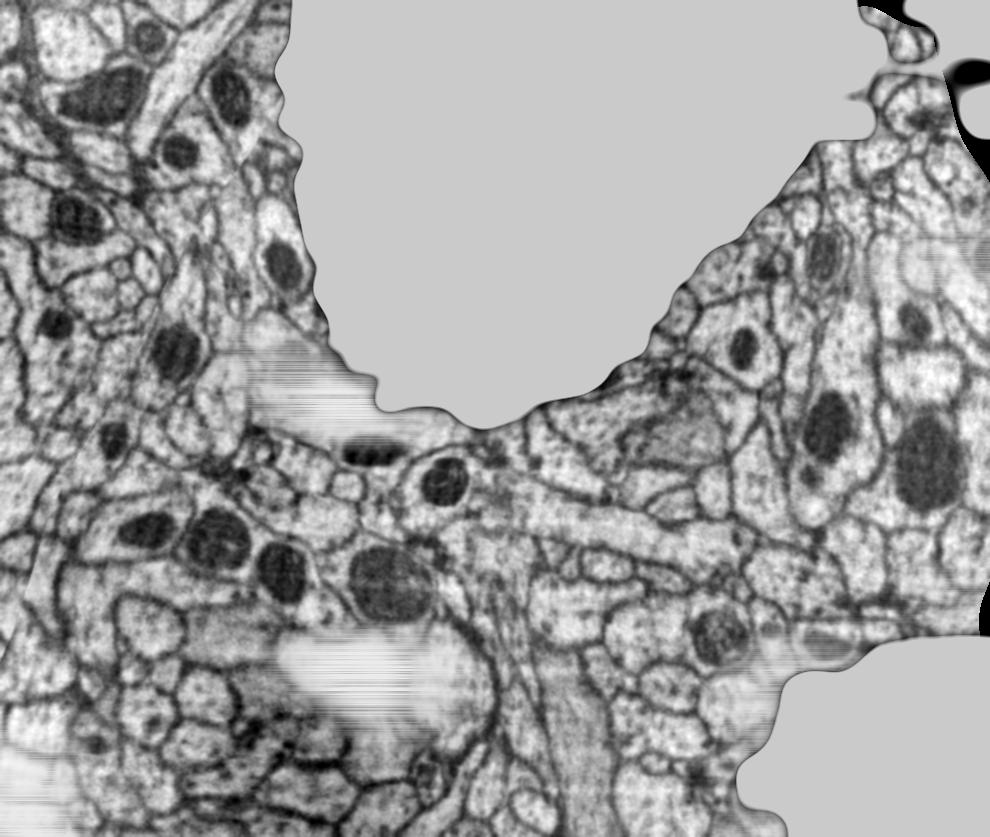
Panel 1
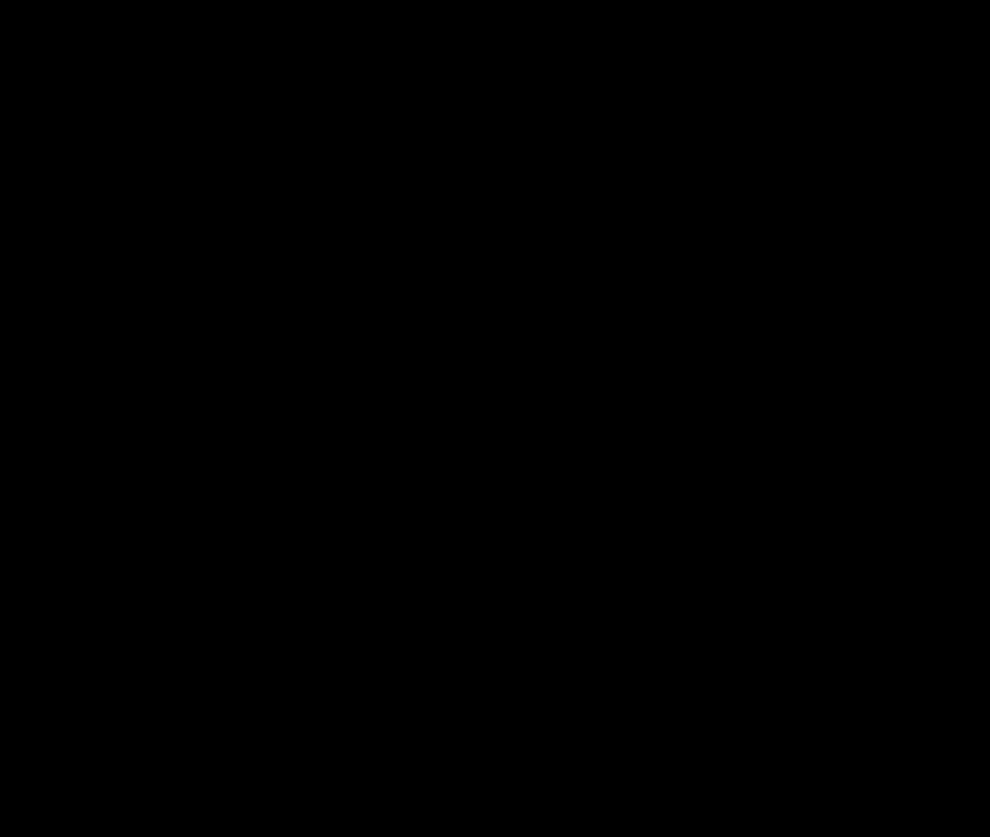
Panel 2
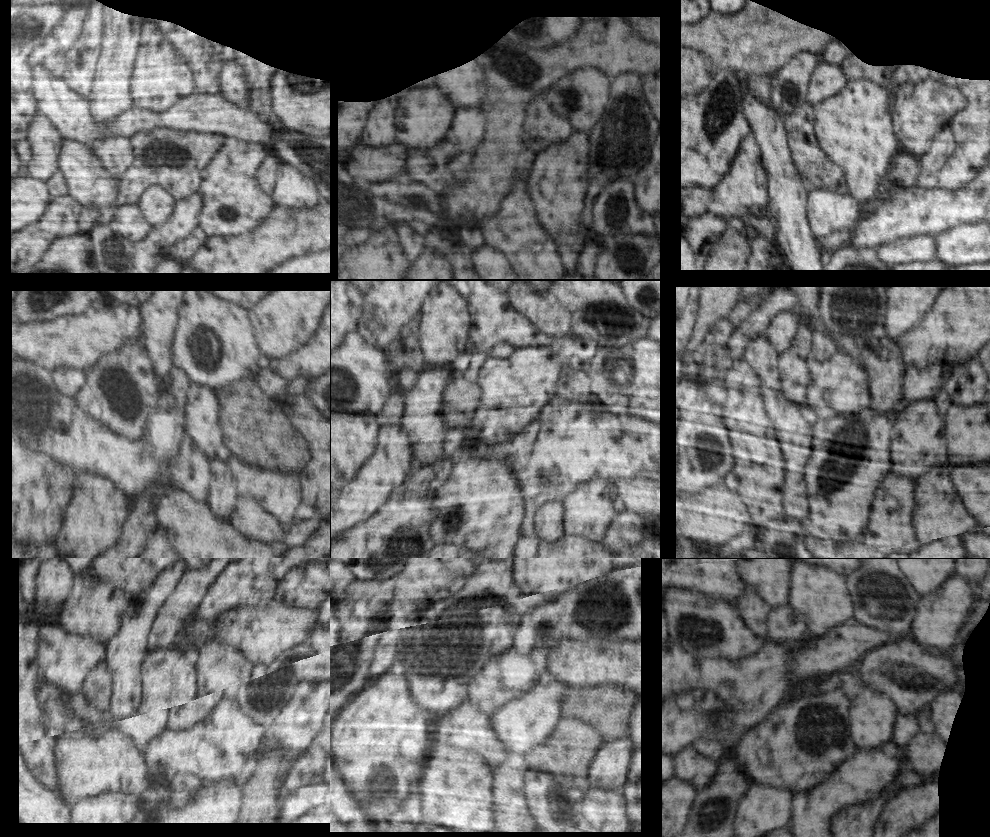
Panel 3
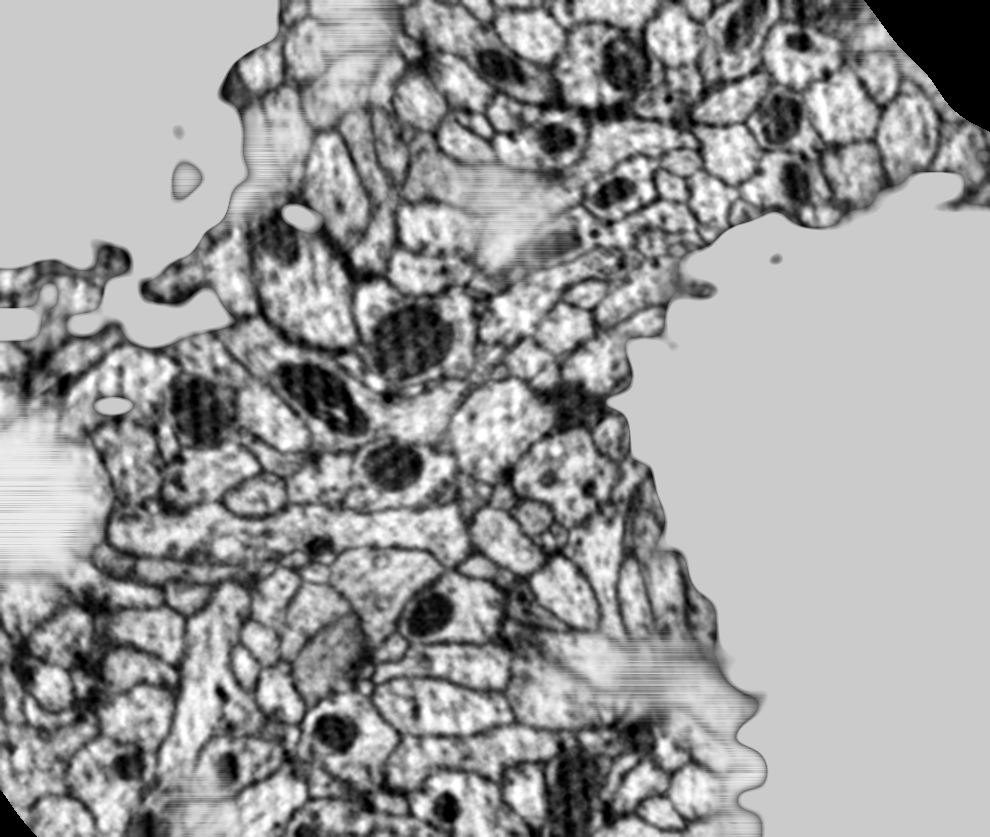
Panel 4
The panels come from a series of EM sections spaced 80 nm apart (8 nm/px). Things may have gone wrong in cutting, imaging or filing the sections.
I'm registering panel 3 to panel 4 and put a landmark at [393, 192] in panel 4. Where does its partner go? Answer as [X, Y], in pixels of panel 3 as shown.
[520, 763]

